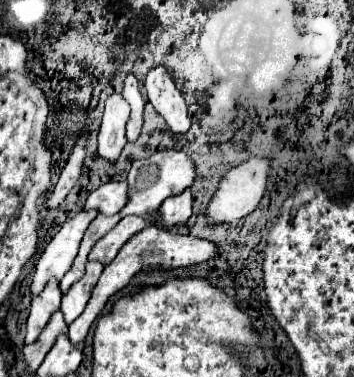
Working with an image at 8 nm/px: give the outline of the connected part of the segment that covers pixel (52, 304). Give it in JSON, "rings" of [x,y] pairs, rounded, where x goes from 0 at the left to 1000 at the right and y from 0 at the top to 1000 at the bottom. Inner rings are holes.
{"rings":[[[164,740],[136,745],[136,756],[119,767],[113,782],[102,782],[90,793],[90,820],[85,820],[85,841],[79,841],[79,883],[73,883],[73,910],[102,905],[102,894],[119,883],[119,873],[130,867],[141,836],[169,820],[169,761],[164,761]]]}

